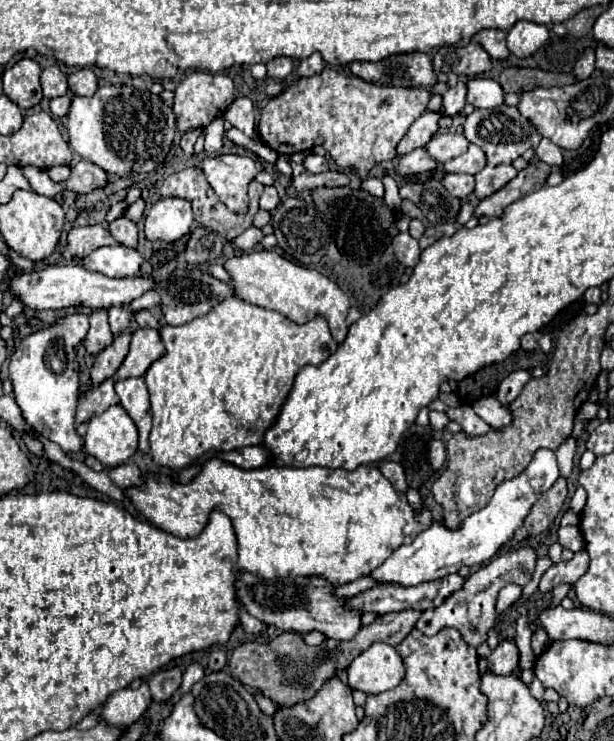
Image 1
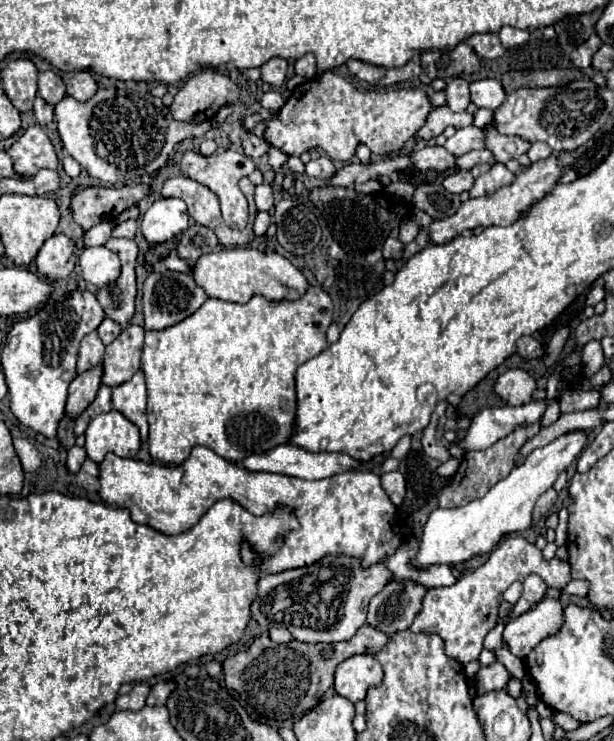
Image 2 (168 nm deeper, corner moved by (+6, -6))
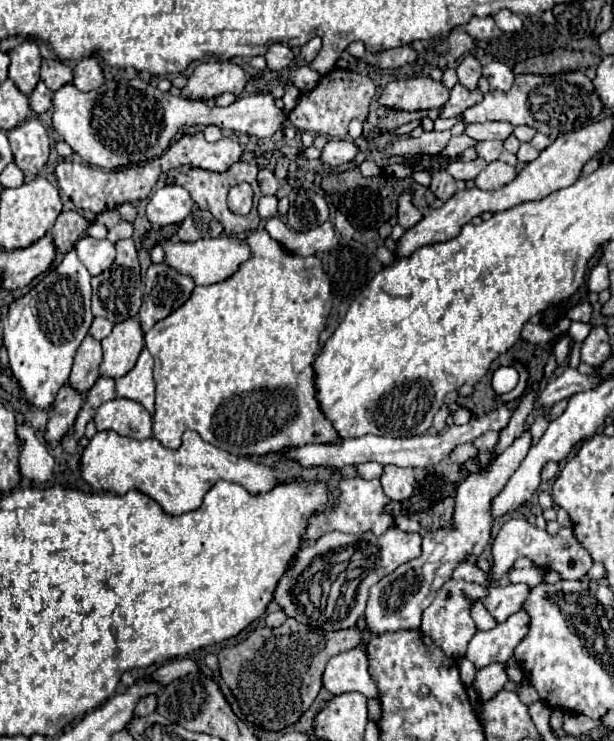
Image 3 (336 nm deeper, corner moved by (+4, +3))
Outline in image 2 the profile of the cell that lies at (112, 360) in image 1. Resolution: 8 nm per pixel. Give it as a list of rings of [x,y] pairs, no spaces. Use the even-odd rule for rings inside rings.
[[[93,366],[91,370],[79,374],[71,386],[69,386],[69,398],[65,412],[69,416],[79,416],[95,398],[99,386],[101,386],[101,376],[103,376],[103,366]]]

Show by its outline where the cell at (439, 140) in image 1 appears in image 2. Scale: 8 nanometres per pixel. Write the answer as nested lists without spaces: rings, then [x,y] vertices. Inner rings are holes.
[[[477,126],[461,128],[445,142],[445,150],[453,152],[453,156],[463,156],[471,150],[481,150],[481,148],[483,148],[483,132]]]

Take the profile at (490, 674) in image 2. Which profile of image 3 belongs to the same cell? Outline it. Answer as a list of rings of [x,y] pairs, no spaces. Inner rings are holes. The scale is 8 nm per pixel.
[[[491,663],[491,665],[487,665],[487,667],[483,667],[483,669],[477,671],[473,687],[479,693],[481,701],[485,703],[487,699],[495,697],[505,687],[507,681],[509,679],[507,679],[507,673],[505,673],[505,665]]]

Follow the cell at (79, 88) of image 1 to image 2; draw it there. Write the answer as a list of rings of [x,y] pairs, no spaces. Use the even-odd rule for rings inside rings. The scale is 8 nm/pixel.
[[[77,72],[67,84],[67,94],[79,102],[89,100],[95,92],[97,92],[97,84],[89,72]]]

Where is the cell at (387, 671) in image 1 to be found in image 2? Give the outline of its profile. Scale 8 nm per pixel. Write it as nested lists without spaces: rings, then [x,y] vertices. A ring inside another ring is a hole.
[[[371,654],[351,656],[337,666],[335,692],[351,702],[363,700],[369,688],[377,688],[383,680],[383,668]]]

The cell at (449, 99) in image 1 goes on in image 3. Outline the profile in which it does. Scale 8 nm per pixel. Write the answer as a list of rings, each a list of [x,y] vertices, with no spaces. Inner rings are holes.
[[[467,55],[459,67],[457,67],[457,75],[459,75],[459,83],[469,87],[469,89],[475,89],[477,87],[477,81],[481,77],[481,63],[479,59],[475,59],[473,55]]]

